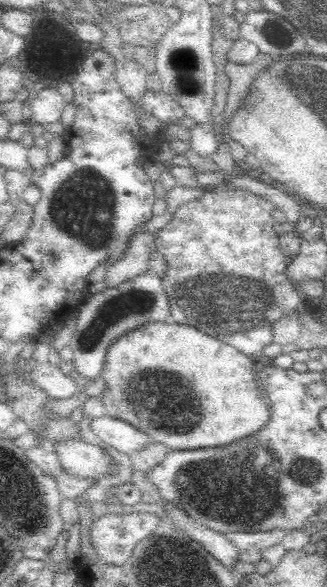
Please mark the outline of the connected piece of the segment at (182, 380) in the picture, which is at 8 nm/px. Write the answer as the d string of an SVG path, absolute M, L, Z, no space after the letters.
M149 324L123 336L109 348L104 371L100 374L107 381L103 404L109 416L129 422L147 434L149 440L165 445L167 450L223 448L233 444L231 440L245 440L253 434L261 434L273 420L270 405L256 383L257 370L255 357L191 326Z

